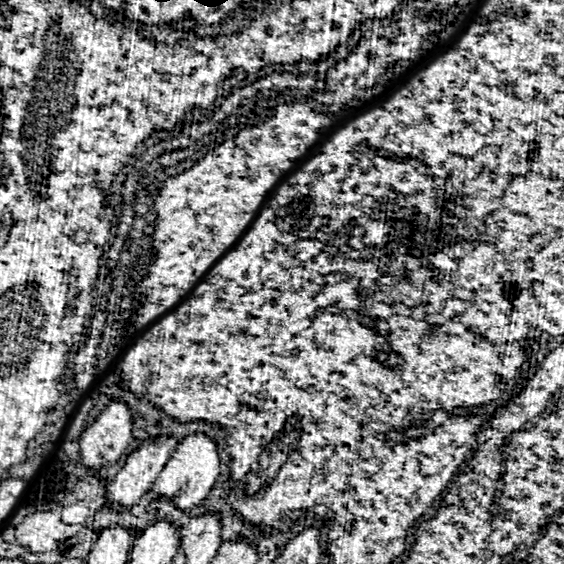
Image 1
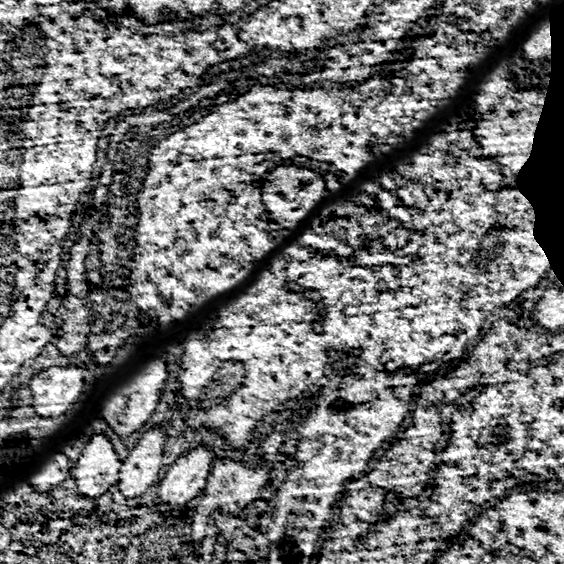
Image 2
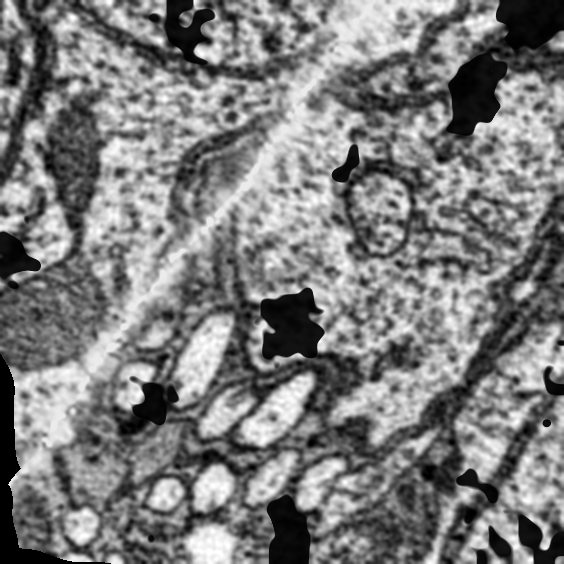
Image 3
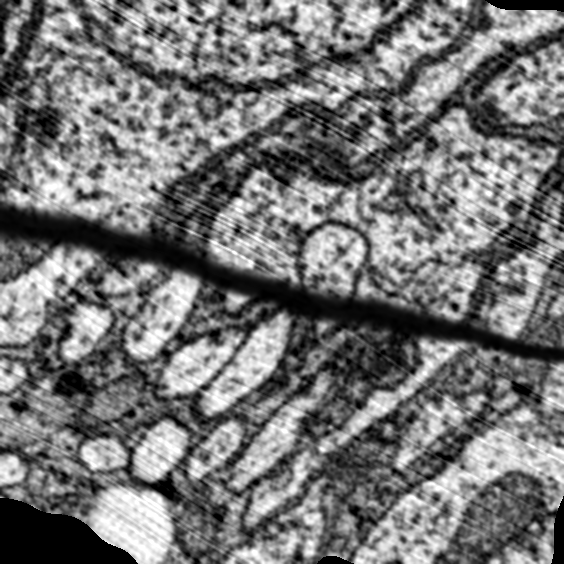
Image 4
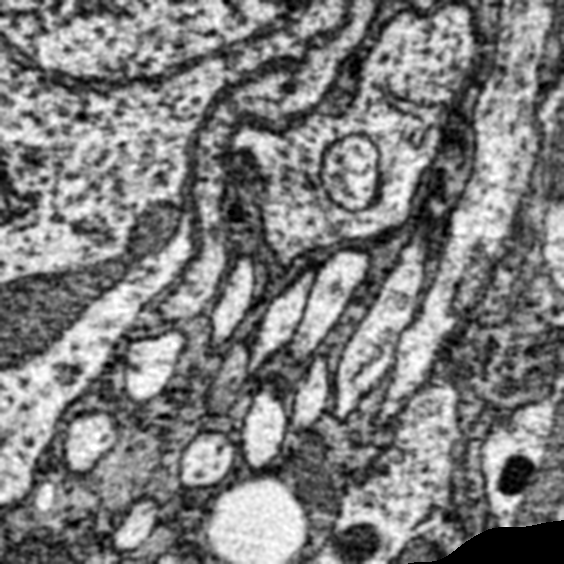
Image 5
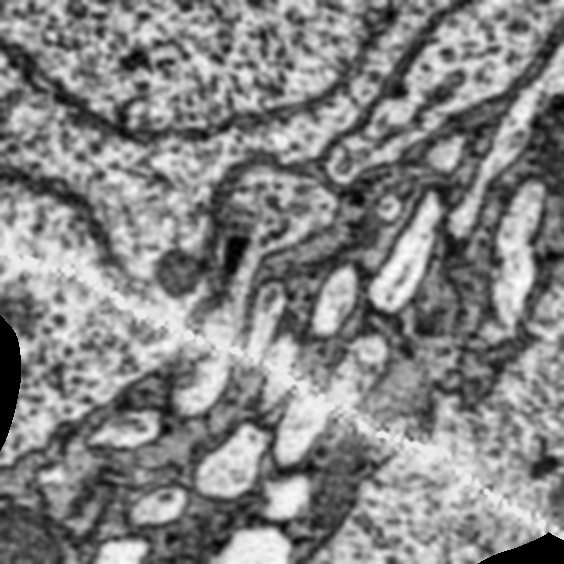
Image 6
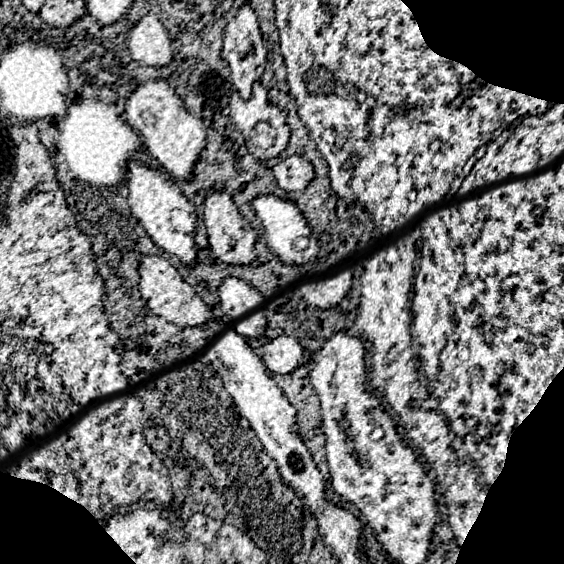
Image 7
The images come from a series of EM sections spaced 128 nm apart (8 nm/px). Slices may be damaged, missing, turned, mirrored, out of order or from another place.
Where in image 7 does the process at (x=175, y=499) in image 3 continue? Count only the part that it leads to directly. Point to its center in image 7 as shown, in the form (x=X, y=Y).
(x=174, y=139)

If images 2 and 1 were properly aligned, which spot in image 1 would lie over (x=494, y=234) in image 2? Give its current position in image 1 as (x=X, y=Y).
(x=548, y=263)

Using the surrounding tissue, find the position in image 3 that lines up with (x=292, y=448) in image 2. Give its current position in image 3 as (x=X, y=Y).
(x=415, y=482)

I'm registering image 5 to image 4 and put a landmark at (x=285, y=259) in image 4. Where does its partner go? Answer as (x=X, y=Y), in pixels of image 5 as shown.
(x=299, y=178)

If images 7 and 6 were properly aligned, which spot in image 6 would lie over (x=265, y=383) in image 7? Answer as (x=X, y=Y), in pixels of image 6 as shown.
(x=422, y=202)

